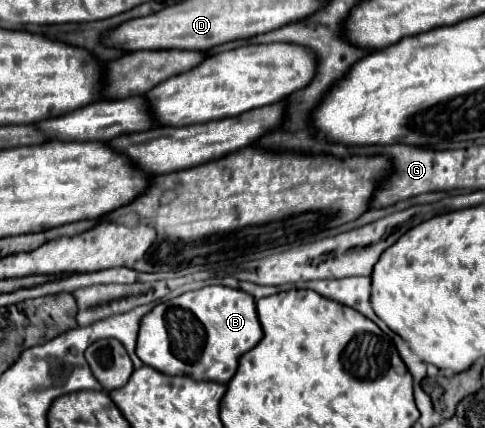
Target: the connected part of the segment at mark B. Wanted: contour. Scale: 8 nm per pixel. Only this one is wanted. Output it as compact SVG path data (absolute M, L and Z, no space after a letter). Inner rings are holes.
M207 286L195 292L185 292L169 302L157 304L141 322L137 354L147 364L165 374L187 374L195 380L211 380L227 384L237 372L239 358L259 344L263 338L261 324L257 320L257 308L251 294L227 286Z

